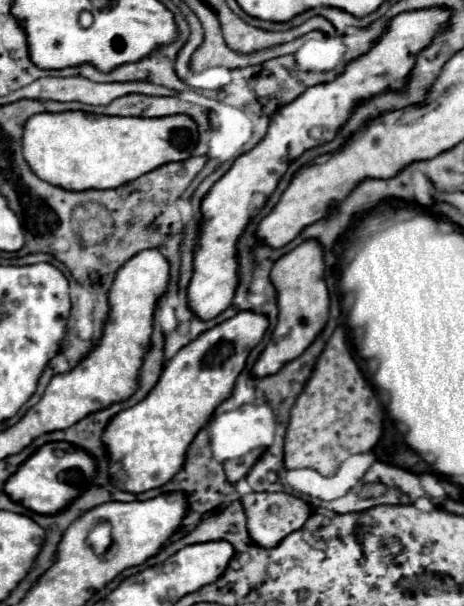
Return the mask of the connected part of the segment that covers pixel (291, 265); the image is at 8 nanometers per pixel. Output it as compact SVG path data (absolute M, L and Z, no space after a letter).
M306 240L292 252L284 254L270 270L270 280L276 288L276 304L278 304L278 324L272 332L272 338L266 350L260 354L252 368L252 376L264 378L276 374L284 364L296 360L318 336L318 332L328 322L328 290L322 282L324 276L324 260L322 248L316 240Z

